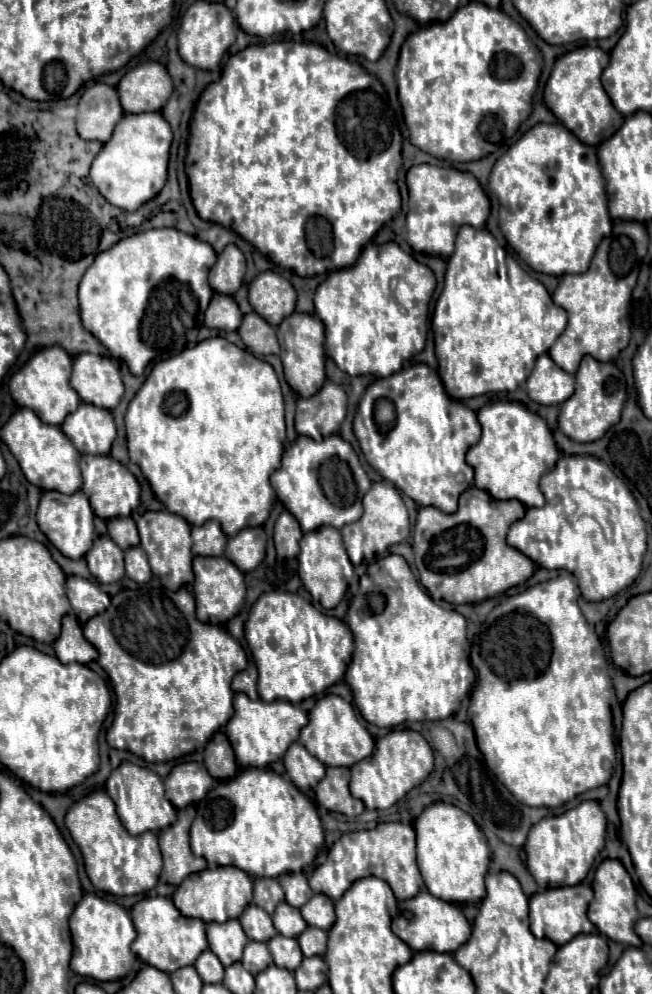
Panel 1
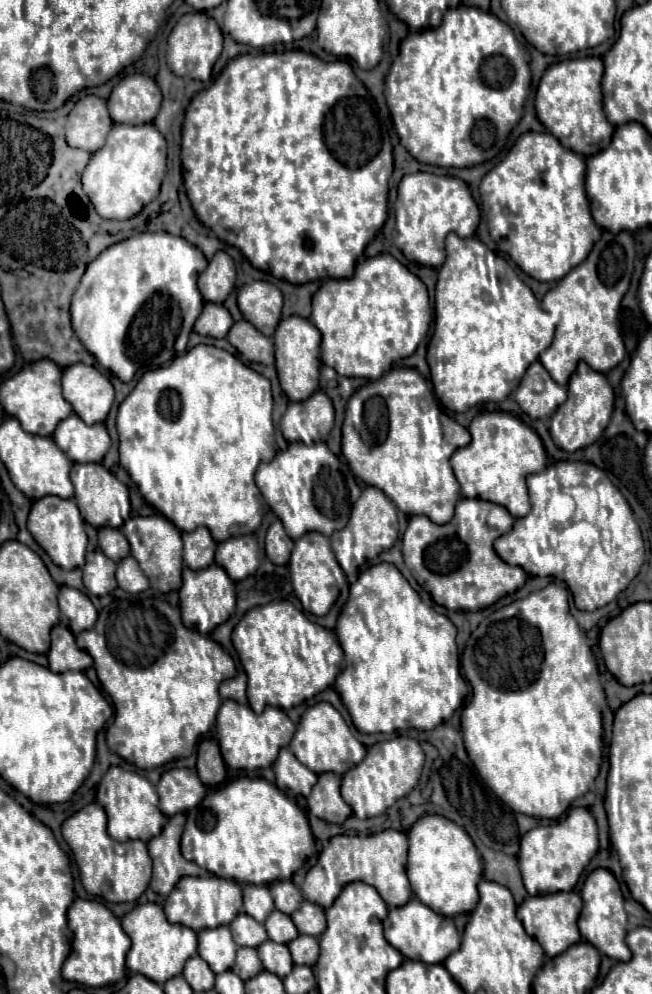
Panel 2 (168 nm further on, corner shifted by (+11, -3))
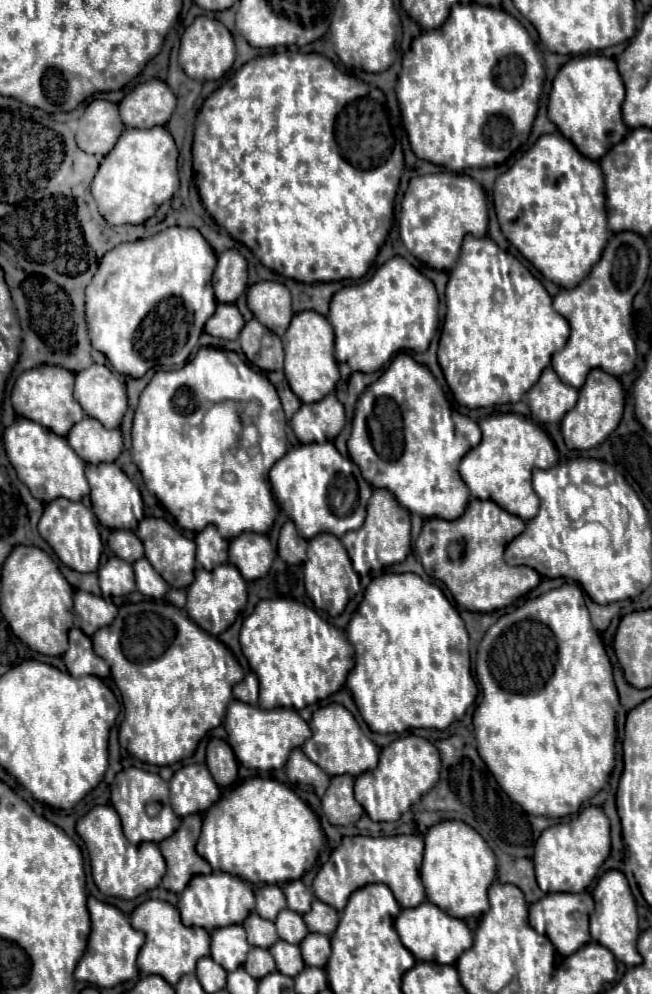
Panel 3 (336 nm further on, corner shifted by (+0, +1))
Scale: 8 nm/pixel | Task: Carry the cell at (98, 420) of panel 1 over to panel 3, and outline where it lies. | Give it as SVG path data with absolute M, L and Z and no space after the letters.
M84 417L68 433L70 447L86 463L116 461L122 451L122 435L118 429L106 429L92 417Z

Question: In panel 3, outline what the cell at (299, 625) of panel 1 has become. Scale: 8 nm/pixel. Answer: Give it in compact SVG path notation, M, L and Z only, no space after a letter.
M264 599L256 605L254 613L244 619L242 631L240 631L240 645L242 651L258 675L260 681L260 699L258 705L262 709L274 709L274 707L290 707L290 709L302 709L306 705L312 705L316 701L322 701L336 693L344 683L348 673L354 667L354 647L350 645L346 633L328 621L324 621L314 609L306 607L300 601L294 599Z

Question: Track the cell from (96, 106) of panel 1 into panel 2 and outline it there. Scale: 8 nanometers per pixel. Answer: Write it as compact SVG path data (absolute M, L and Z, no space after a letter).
M87 95L79 99L69 113L65 137L71 147L95 153L103 147L111 125L113 121L109 117L105 99Z

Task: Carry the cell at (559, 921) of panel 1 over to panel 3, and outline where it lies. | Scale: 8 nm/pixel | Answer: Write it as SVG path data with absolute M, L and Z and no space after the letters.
M548 893L540 899L540 904L535 903L529 906L529 925L548 937L562 955L572 955L574 951L578 951L578 947L590 941L588 915L594 911L590 893Z

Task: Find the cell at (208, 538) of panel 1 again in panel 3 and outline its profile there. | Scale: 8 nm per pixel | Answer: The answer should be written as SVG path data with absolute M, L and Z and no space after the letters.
M208 525L204 531L200 531L194 541L196 541L196 561L206 571L212 571L214 567L228 561L228 541L220 537L214 525Z

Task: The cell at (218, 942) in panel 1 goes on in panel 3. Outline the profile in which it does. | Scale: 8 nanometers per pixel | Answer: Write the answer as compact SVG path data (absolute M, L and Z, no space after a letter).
M230 925L230 927L220 927L210 933L210 949L212 949L212 959L226 967L226 971L234 971L242 967L246 961L246 955L250 951L250 945L246 941L246 933L242 925Z

